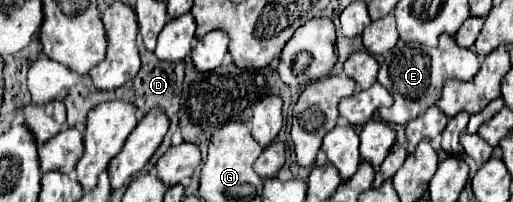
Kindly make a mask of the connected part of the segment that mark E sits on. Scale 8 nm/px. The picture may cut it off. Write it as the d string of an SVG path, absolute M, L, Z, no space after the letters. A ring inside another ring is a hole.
M443 34L439 38L437 48L421 46L415 42L397 42L383 58L381 70L379 70L379 84L383 84L389 94L395 98L395 104L391 108L381 108L379 114L389 124L407 124L409 120L421 116L427 108L435 106L435 102L441 96L443 82L449 78L455 80L473 80L473 76L479 70L477 54L469 48L457 46L455 38L449 34Z

